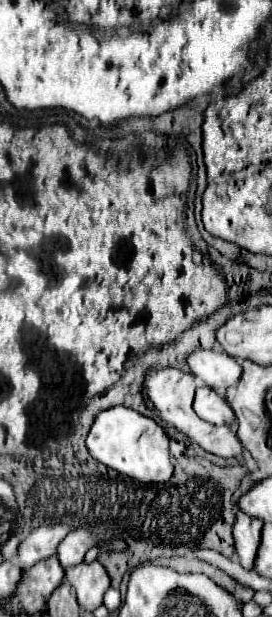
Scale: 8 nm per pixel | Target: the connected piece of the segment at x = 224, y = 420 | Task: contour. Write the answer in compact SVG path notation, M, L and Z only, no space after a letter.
M196 388L196 400L194 400L196 414L210 422L210 424L226 424L230 426L234 422L234 412L228 406L228 402L216 394L212 388Z

